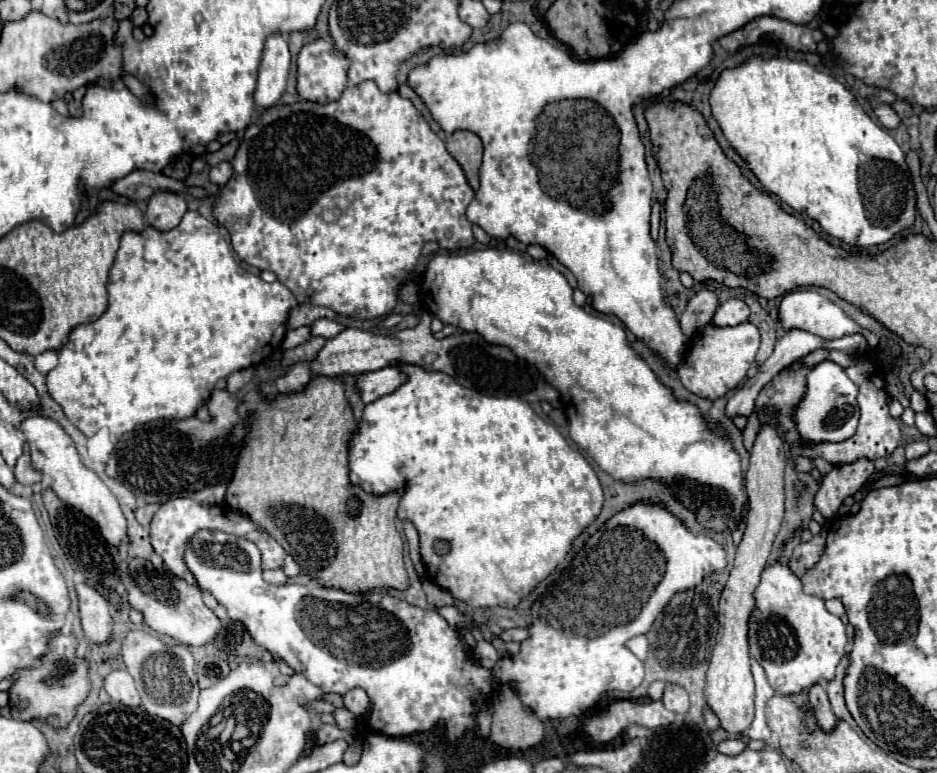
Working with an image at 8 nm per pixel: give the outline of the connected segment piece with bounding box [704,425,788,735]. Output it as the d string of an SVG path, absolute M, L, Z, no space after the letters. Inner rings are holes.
M764 425L754 441L750 453L750 467L746 471L746 493L748 493L748 515L744 539L738 545L736 561L730 571L728 583L720 597L720 629L716 637L714 655L710 669L706 673L706 703L712 713L720 719L720 727L726 733L740 735L752 725L754 717L754 679L750 673L750 655L748 655L748 617L754 607L754 589L760 583L760 573L768 563L768 555L774 543L774 537L784 519L784 467L788 459L784 453L782 439L778 437L772 425Z

